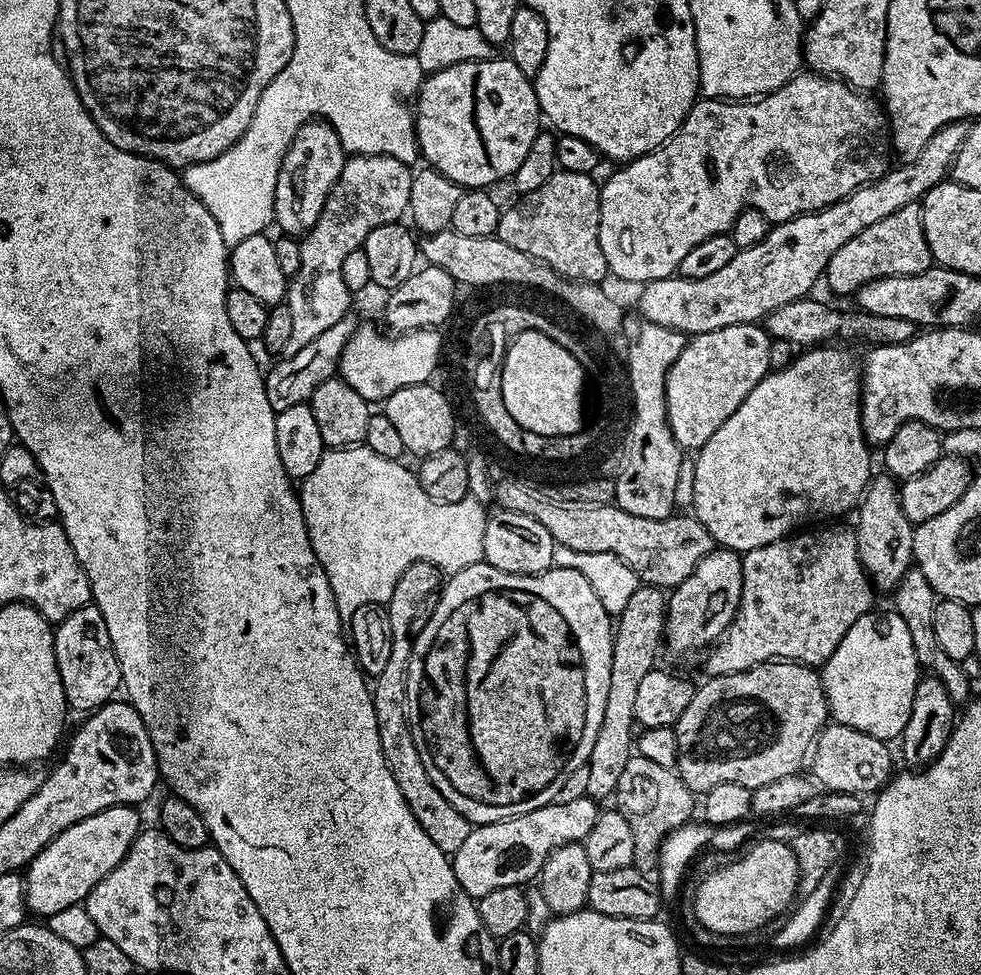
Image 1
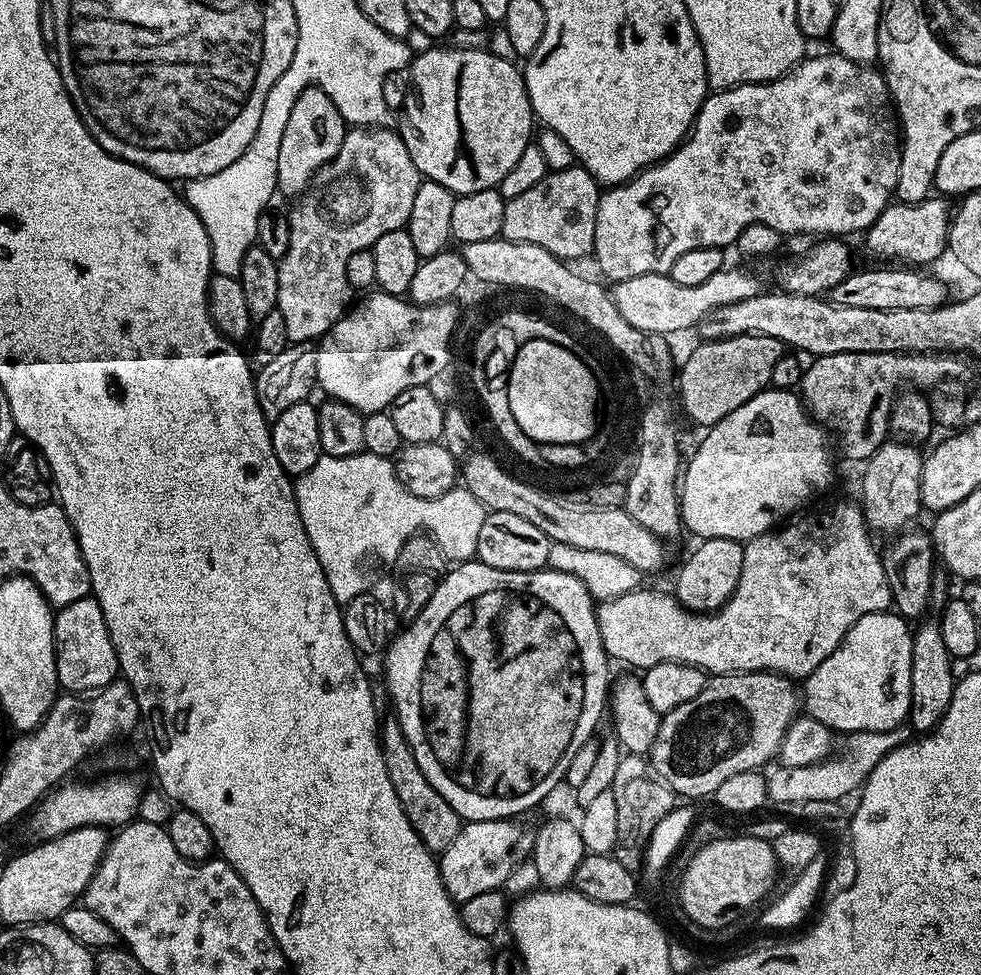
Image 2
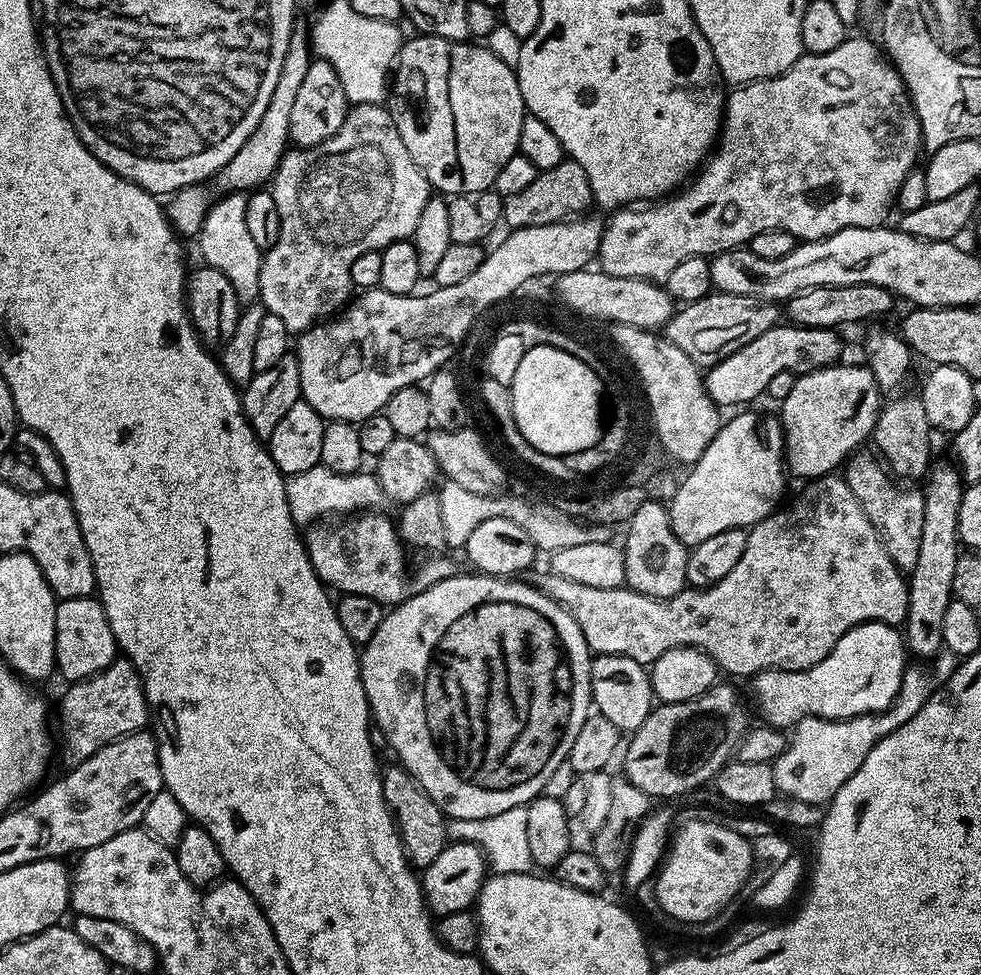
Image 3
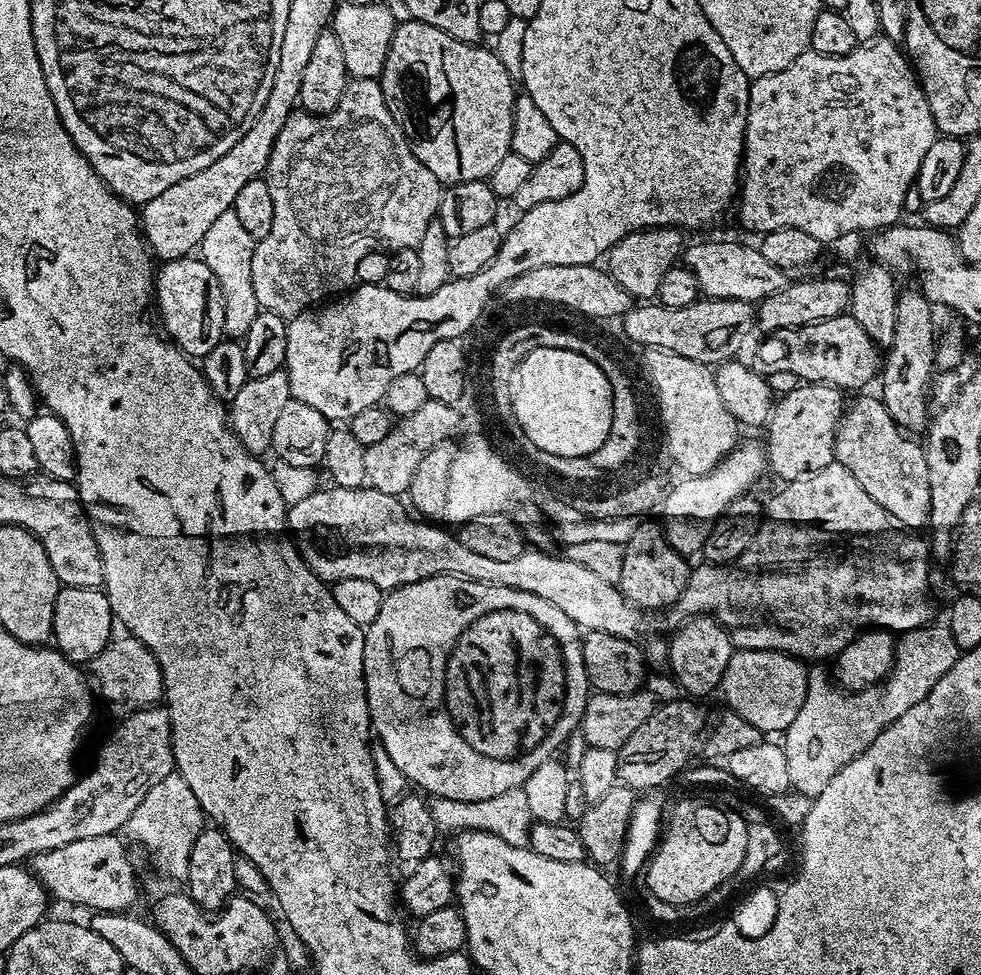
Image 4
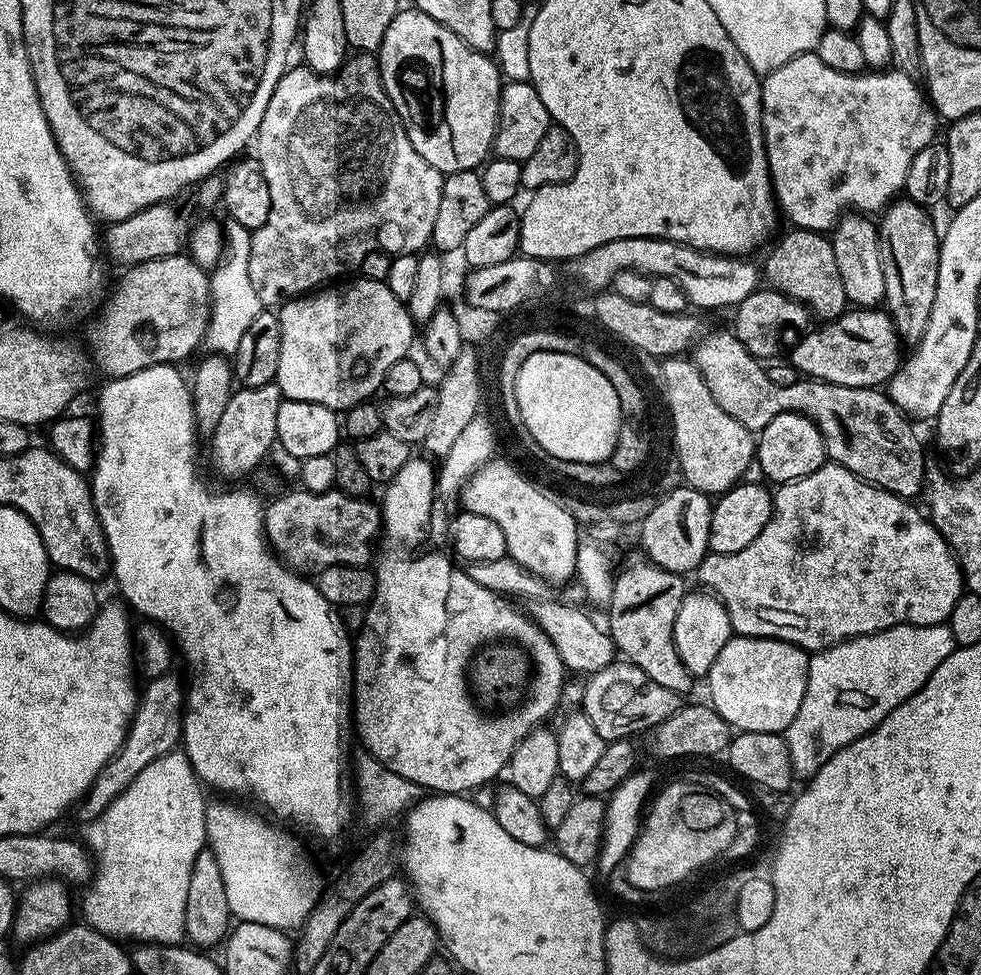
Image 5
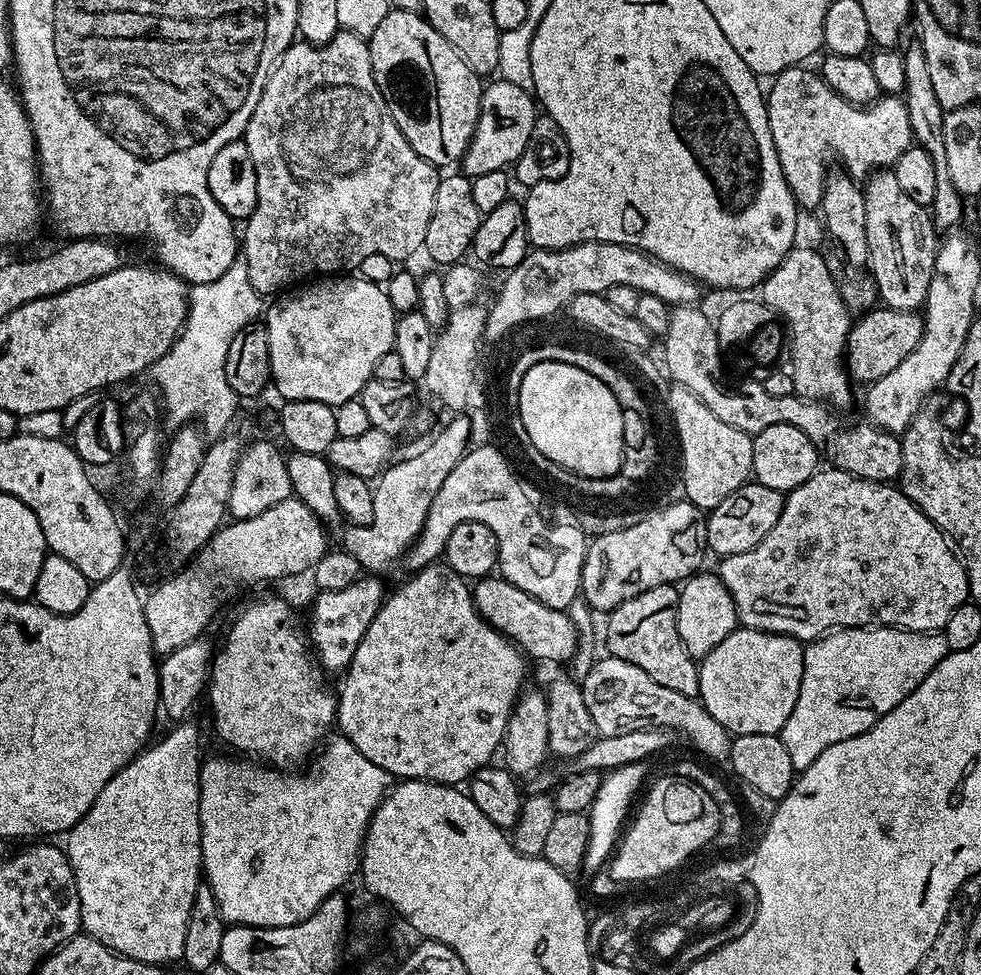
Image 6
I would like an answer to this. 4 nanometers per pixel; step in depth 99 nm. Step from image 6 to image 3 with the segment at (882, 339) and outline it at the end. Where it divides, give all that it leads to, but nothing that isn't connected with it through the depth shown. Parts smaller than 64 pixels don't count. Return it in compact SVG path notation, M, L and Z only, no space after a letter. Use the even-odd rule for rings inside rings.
M791 322L777 323L775 328L766 330L766 334L758 334L758 338L754 338L754 342L742 346L722 362L713 364L707 369L704 376L704 386L708 390L708 397L717 406L725 406L724 404L751 405L748 404L751 400L756 400L759 396L763 397L767 393L768 383L770 378L774 378L774 374L782 374L783 372L803 374L837 363L841 359L840 334L839 331L830 328L801 328Z

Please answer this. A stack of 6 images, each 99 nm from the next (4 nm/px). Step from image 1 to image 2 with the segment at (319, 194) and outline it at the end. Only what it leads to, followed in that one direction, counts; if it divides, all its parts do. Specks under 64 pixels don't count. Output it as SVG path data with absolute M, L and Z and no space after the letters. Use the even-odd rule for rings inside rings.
M315 86L302 90L294 110L290 110L290 119L286 121L286 130L282 130L282 147L278 149L278 174L276 187L279 195L299 198L308 191L317 172L331 162L344 141L346 125L338 106Z

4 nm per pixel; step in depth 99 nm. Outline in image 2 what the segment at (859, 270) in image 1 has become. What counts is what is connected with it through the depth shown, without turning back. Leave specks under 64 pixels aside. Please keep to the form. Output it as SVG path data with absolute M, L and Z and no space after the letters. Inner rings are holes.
M929 198L920 204L893 202L878 214L878 218L866 230L864 244L872 256L881 256L884 262L899 262L904 266L928 266L948 247L948 226L950 223L949 201Z

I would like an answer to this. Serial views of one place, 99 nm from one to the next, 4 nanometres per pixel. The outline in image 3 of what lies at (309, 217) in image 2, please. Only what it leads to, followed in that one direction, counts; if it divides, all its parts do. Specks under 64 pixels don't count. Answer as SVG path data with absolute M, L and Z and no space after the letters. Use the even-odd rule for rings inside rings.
M378 103L351 105L338 134L326 138L326 142L316 144L312 148L289 147L285 151L284 157L281 158L280 165L276 167L276 175L270 181L270 191L275 204L278 205L278 218L282 218L282 230L278 234L278 242L274 242L274 246L267 249L260 257L260 294L258 300L264 305L265 312L282 318L288 332L299 334L308 331L316 324L335 317L353 299L354 289L350 278L350 266L354 266L354 258L367 252L380 252L396 240L406 240L412 237L414 226L418 226L418 218L421 216L423 208L426 207L430 195L430 185L420 167L414 162L414 158L410 158L410 150L406 150L402 138L398 138L398 130L394 126L387 107L383 103Z

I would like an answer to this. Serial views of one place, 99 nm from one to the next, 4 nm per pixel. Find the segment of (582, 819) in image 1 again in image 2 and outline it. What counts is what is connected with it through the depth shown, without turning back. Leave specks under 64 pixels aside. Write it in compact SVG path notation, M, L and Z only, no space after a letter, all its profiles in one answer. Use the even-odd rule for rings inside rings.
M511 819L474 820L465 823L457 831L448 847L438 856L440 877L452 900L463 902L477 894L503 889L517 864L531 857L533 833L516 823L520 822L513 822Z

